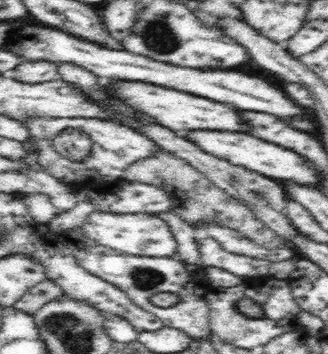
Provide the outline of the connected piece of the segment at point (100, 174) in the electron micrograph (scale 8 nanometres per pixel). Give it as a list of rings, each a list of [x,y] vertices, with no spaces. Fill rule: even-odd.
[[[63,117],[63,118],[27,118],[25,126],[29,129],[30,136],[37,142],[38,148],[37,164],[43,170],[54,176],[57,180],[65,184],[88,183],[111,183],[121,178],[125,168],[129,164],[143,160],[147,156],[153,156],[159,152],[160,146],[144,134],[133,130],[133,128],[119,124],[115,121],[108,121],[98,118],[87,117]],[[81,129],[91,137],[91,152],[79,162],[69,160],[61,156],[51,145],[55,136],[61,131]]]

